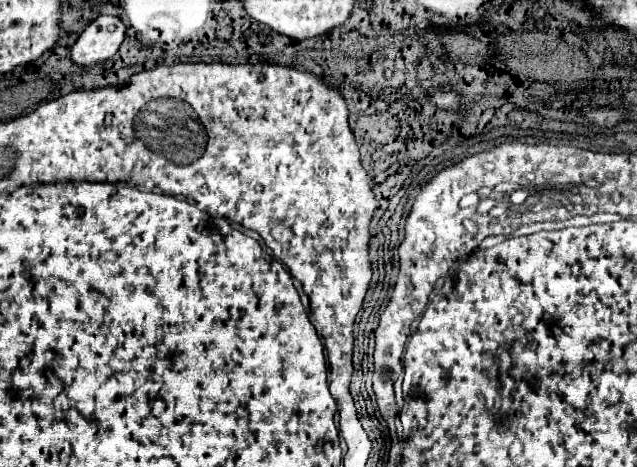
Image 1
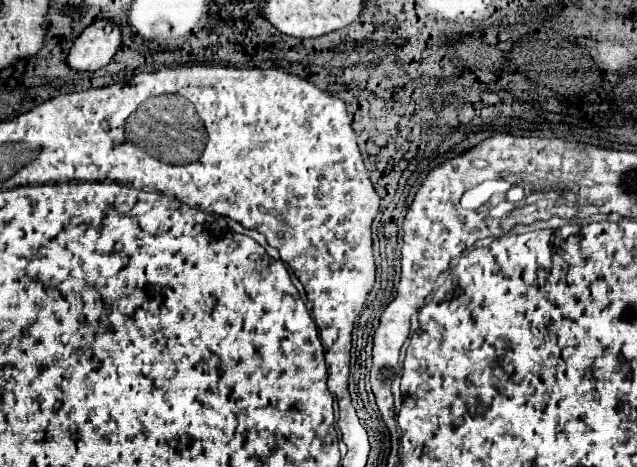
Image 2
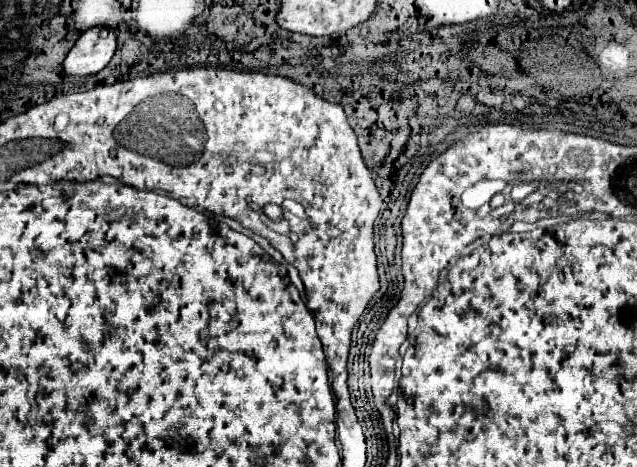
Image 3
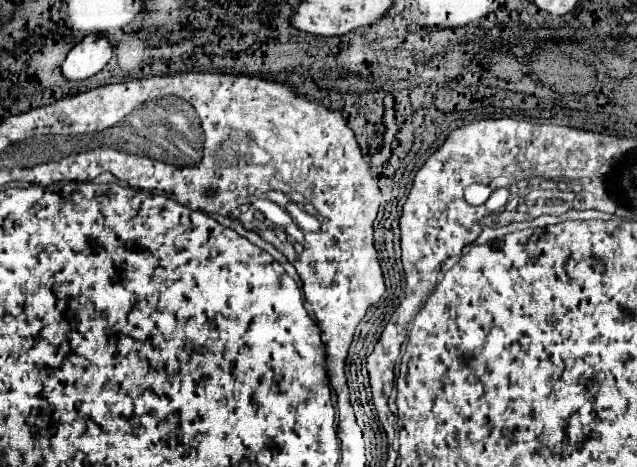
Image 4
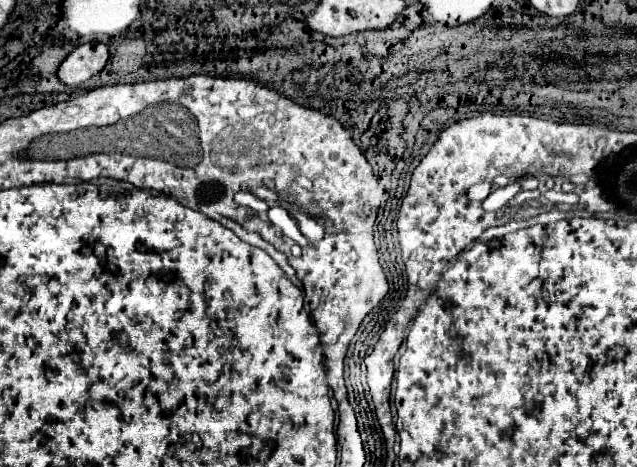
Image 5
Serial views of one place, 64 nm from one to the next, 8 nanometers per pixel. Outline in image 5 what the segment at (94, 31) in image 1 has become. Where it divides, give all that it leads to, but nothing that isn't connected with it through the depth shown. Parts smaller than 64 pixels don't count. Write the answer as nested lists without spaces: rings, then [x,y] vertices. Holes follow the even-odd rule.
[[[88,42],[74,48],[58,68],[58,78],[68,86],[80,86],[98,74],[108,62],[108,46],[102,42]]]

